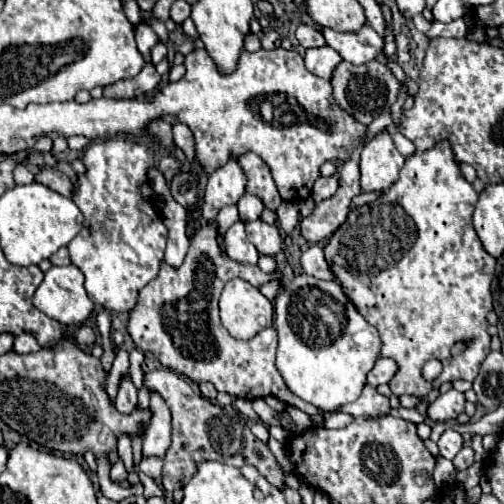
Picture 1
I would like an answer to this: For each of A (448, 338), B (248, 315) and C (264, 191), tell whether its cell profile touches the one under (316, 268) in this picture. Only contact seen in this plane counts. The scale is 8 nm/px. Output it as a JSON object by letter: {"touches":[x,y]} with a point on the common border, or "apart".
{"A":{"touches":[328,262]},"B":"apart","C":"apart"}

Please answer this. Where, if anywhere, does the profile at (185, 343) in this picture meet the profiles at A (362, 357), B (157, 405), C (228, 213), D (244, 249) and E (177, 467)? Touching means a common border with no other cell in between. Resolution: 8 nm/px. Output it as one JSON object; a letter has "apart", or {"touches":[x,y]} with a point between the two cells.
{"A":{"touches":[284,379]},"B":"apart","C":{"touches":[216,228]},"D":{"touches":[235,260]},"E":{"touches":[177,373]}}

